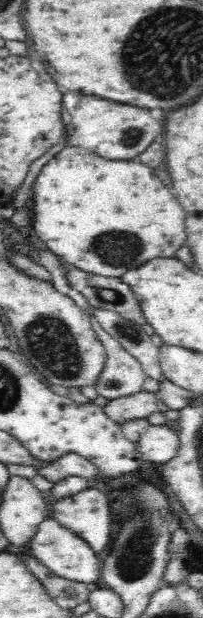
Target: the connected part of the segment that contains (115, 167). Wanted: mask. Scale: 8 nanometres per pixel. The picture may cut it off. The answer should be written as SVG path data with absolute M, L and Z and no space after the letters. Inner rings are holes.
M69 147L69 149L63 149L63 153L59 153L55 158L48 161L43 167L43 173L36 178L33 189L35 189L35 193L33 193L35 195L35 225L33 227L35 227L37 235L47 243L47 247L57 253L62 263L70 267L77 267L93 274L121 278L126 271L137 269L143 263L151 261L151 259L175 258L175 253L185 243L185 233L183 233L183 217L185 215L183 215L183 209L181 209L179 201L175 199L175 195L155 175L155 169L149 167L149 165L145 165L145 163L139 163L139 161L133 161L133 159L131 161L109 161L109 159L99 157L99 155L95 157L93 153L89 153L89 151L81 149L81 147Z

